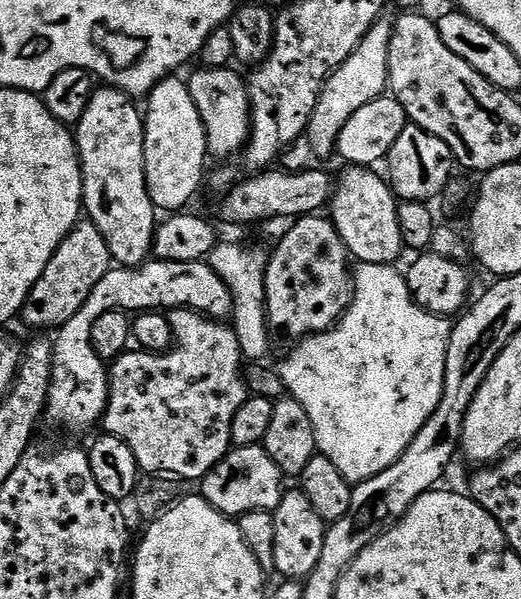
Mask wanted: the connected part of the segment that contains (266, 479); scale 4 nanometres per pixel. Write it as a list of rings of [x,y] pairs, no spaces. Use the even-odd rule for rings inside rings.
[[[262,445],[243,449],[231,448],[222,461],[210,473],[201,478],[200,496],[216,511],[231,519],[243,517],[252,511],[269,513],[280,507],[284,492],[284,475]]]

